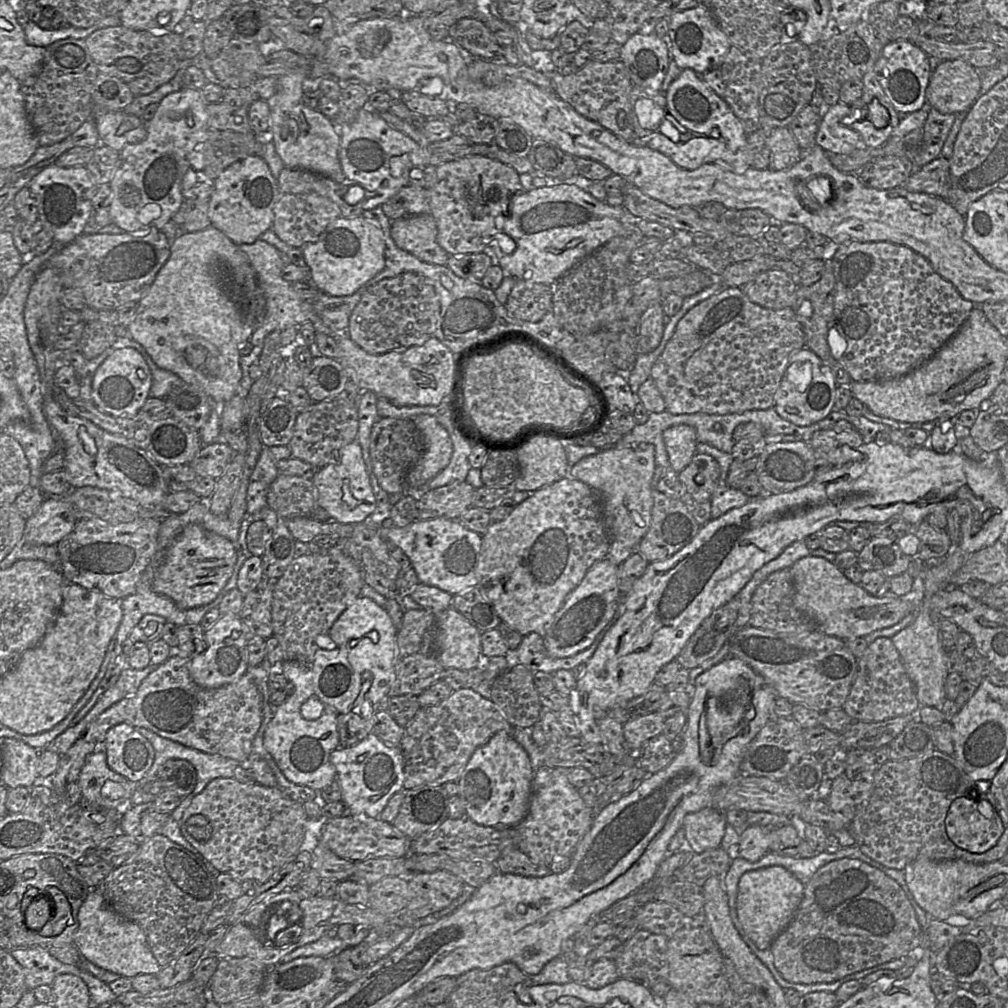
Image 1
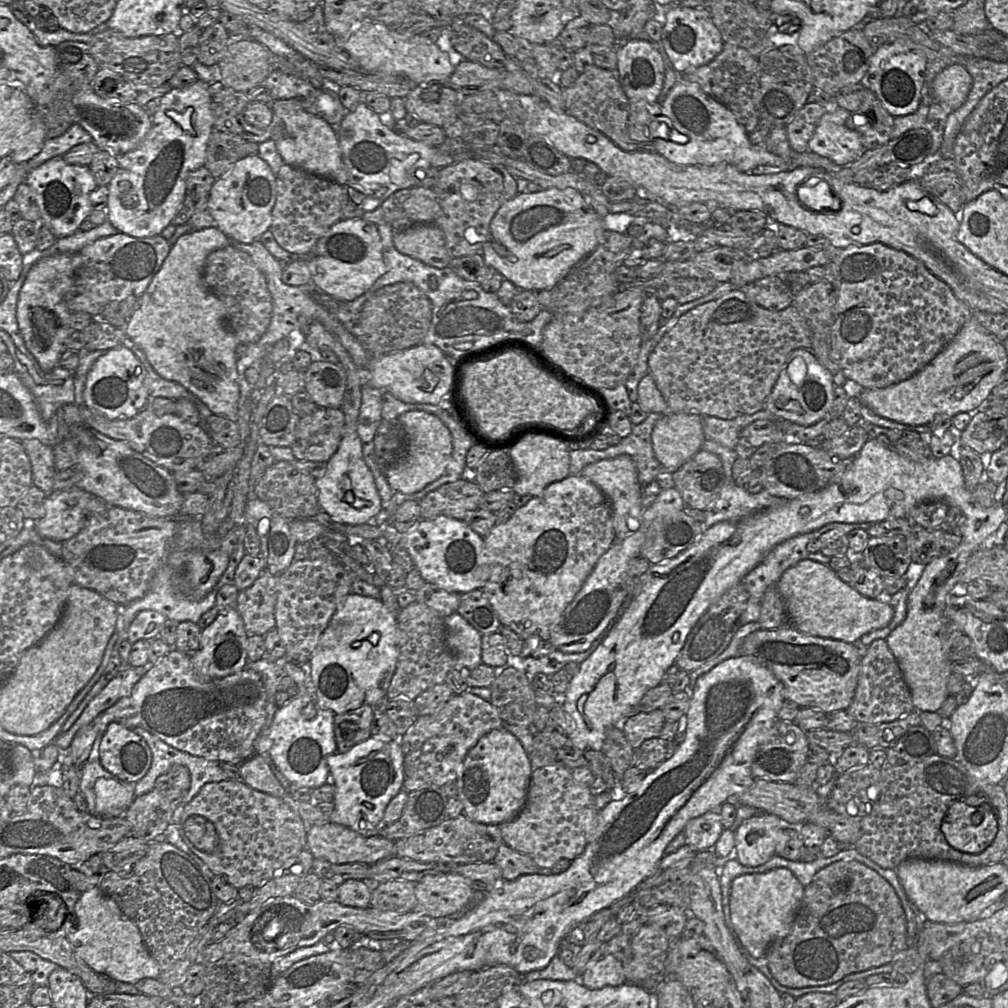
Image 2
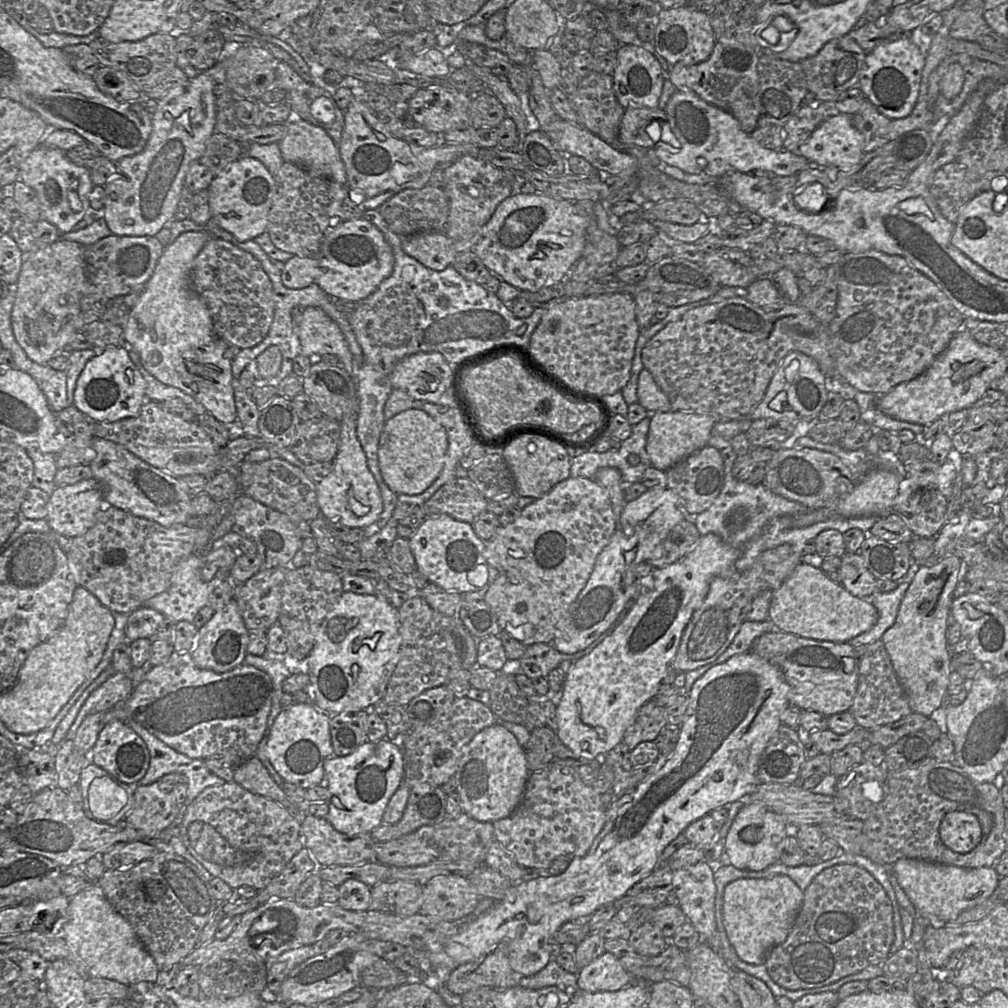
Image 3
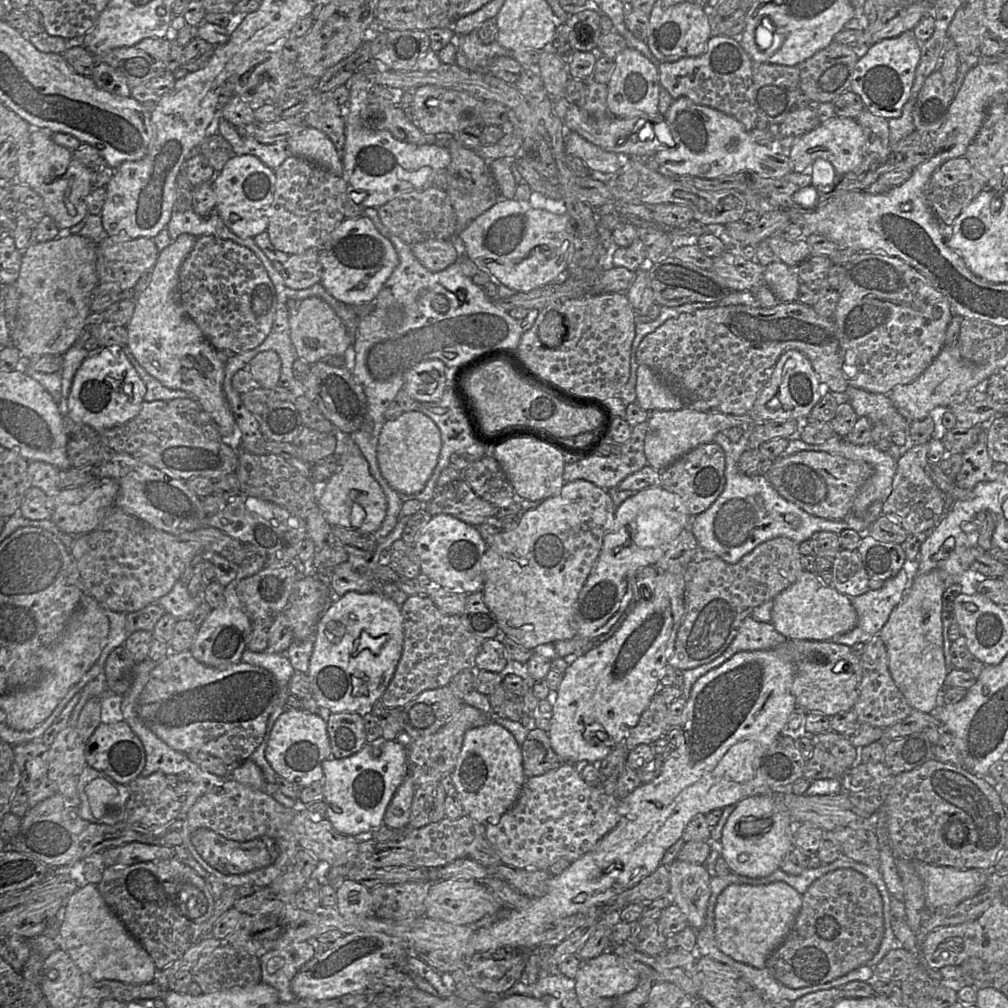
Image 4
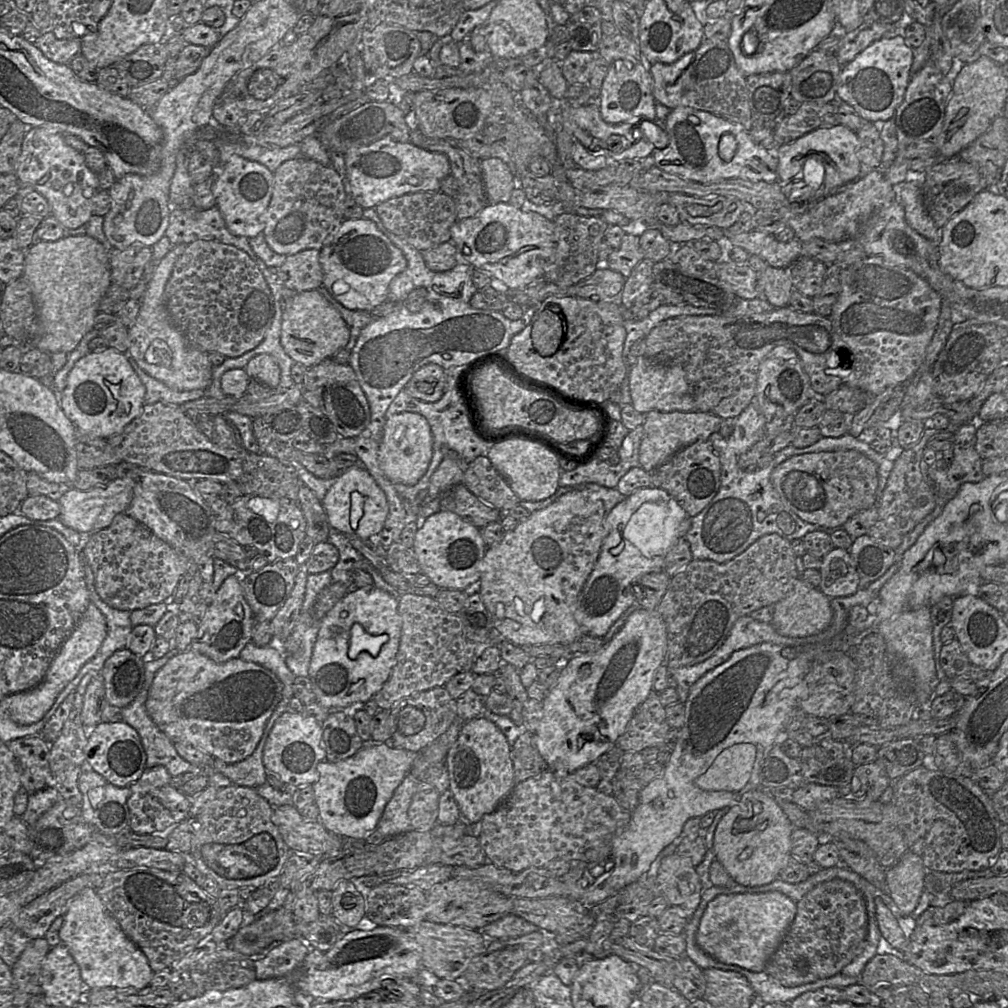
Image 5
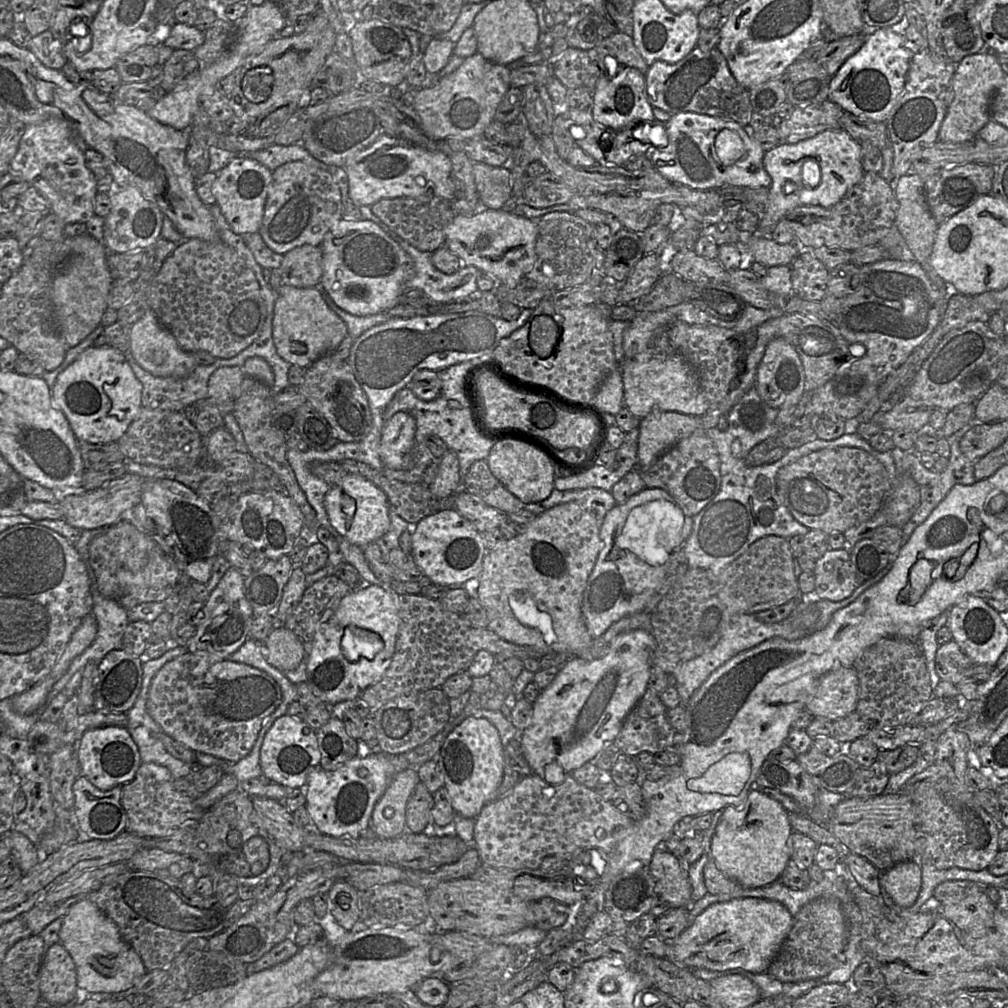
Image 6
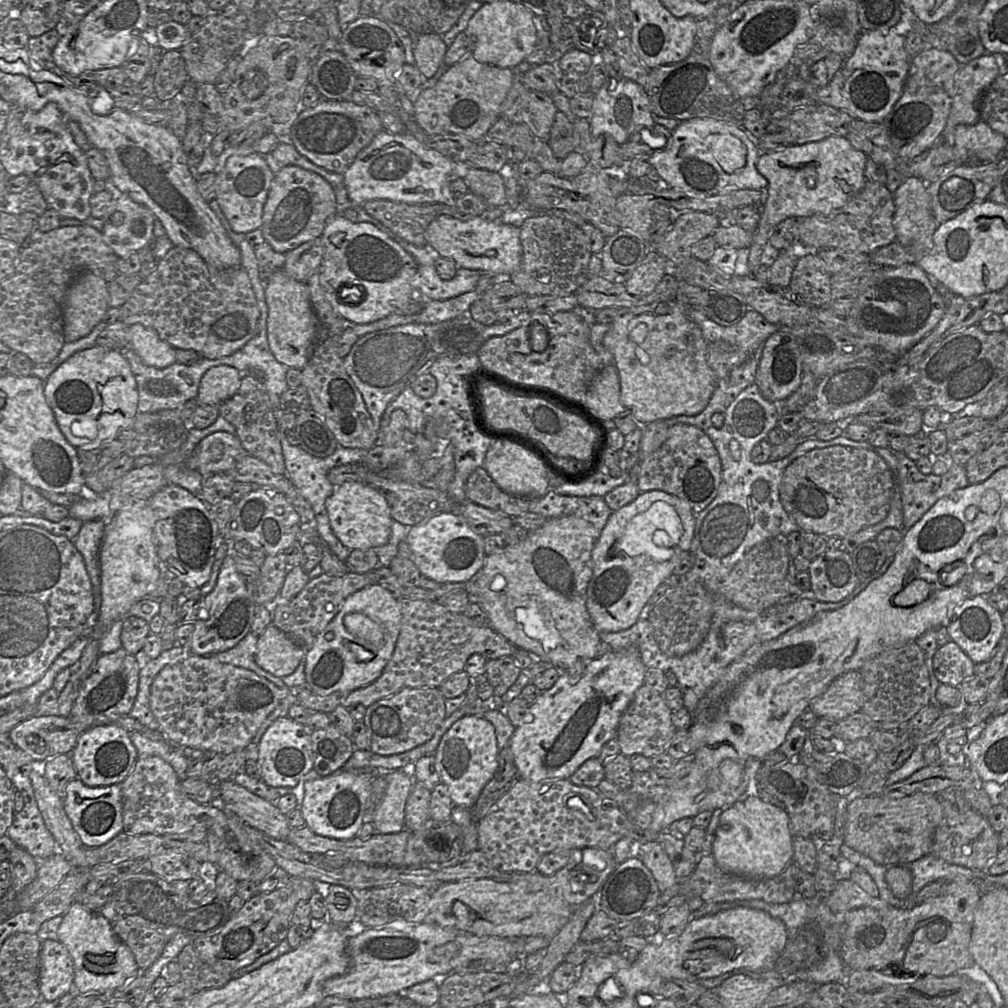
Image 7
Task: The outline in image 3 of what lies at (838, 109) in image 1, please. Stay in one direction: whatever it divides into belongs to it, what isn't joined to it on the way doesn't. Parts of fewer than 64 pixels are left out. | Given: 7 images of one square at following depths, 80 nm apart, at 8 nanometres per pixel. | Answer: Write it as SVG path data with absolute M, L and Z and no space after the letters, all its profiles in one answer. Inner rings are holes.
M843 113L826 118L797 150L819 167L850 169L863 157L863 135Z

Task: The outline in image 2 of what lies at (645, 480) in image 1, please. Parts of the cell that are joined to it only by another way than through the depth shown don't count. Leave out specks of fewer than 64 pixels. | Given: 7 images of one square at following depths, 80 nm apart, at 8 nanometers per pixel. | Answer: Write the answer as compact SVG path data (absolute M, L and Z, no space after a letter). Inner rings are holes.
M627 454L586 465L580 475L592 481L607 497L613 512L615 540L624 540L642 527L644 503L635 463Z

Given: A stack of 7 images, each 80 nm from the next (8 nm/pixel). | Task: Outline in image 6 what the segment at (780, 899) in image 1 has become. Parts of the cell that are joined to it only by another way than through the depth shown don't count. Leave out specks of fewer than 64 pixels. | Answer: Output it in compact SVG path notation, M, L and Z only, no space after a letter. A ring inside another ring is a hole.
M734 898L708 906L676 938L666 940L666 958L690 970L727 971L744 969L768 971L788 936L794 917L778 901L762 898Z

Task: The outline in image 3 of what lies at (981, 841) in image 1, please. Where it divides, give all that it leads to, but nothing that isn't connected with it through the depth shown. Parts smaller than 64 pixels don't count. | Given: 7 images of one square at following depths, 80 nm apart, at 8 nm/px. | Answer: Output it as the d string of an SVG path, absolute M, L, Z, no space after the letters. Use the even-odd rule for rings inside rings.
M967 811L948 812L941 821L939 832L943 843L959 853L972 851L982 839L977 816Z

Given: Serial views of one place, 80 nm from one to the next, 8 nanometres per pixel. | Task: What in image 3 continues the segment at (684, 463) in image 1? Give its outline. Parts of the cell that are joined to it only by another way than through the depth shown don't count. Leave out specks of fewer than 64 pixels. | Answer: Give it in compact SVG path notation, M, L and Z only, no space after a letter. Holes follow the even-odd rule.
M685 411L656 412L651 418L646 450L652 466L667 471L674 465L705 447L712 435L715 420L705 414Z

